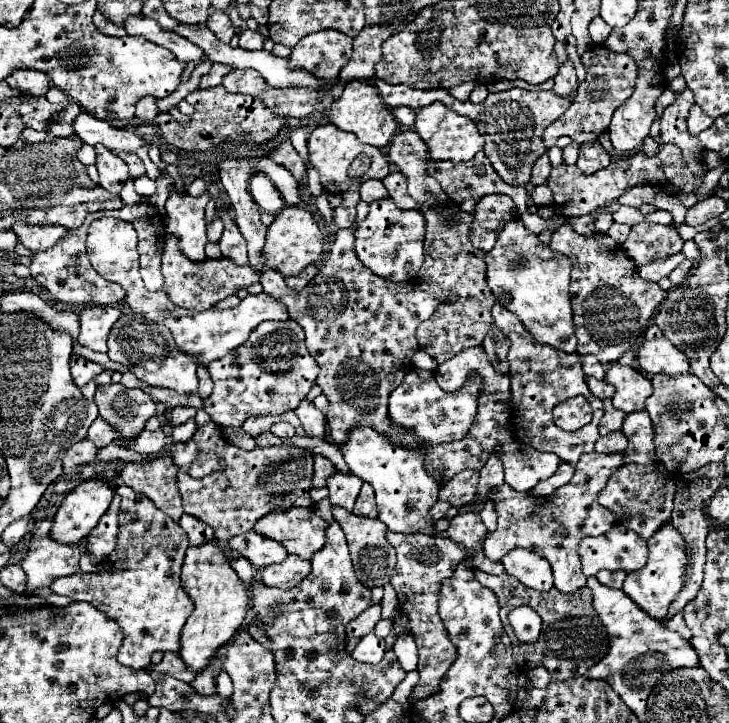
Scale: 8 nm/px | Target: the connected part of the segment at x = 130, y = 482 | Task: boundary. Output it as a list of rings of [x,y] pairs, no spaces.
[[[158,455],[140,465],[124,463],[120,477],[128,487],[152,499],[156,507],[160,507],[174,521],[178,521],[184,513],[182,499],[176,487],[176,467],[172,463],[172,457]]]

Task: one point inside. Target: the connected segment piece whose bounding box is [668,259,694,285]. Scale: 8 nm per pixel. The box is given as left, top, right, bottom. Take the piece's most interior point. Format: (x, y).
(681, 272)

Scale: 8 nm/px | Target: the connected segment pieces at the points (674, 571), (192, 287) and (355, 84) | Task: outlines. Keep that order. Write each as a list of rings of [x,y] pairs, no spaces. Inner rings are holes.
[[[666,523],[648,539],[648,549],[650,549],[648,563],[638,571],[628,573],[622,589],[648,615],[652,615],[654,619],[662,619],[668,613],[670,603],[676,599],[676,595],[684,587],[684,571],[688,567],[686,543],[684,543],[684,537],[680,535],[680,531],[676,531],[676,527]]]
[[[168,235],[164,243],[164,255],[162,255],[162,275],[164,275],[164,291],[168,293],[170,301],[184,309],[194,311],[206,311],[220,299],[236,293],[238,289],[246,289],[260,281],[260,273],[252,267],[240,267],[238,263],[232,263],[232,259],[204,259],[200,263],[190,263],[190,259],[180,251],[176,235]]]
[[[358,79],[346,83],[344,93],[334,101],[332,111],[336,111],[336,115],[328,115],[332,125],[336,125],[344,131],[352,131],[362,143],[370,143],[370,145],[376,145],[376,147],[388,145],[392,141],[396,129],[398,129],[398,123],[396,123],[392,111],[384,105],[384,101],[378,93],[378,87],[368,85],[364,81],[358,81]]]

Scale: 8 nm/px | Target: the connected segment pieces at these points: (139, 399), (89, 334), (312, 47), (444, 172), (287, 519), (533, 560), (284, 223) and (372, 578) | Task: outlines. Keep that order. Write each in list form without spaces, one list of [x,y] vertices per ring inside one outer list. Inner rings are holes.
[[[124,385],[98,387],[96,405],[100,417],[116,427],[118,439],[136,439],[146,419],[156,415],[156,405],[144,391]]]
[[[106,305],[106,307],[84,307],[80,311],[80,337],[78,343],[84,343],[84,347],[92,349],[92,351],[100,351],[106,353],[108,345],[106,339],[110,335],[112,325],[116,323],[116,319],[120,319],[122,311],[118,307]]]
[[[318,31],[304,35],[298,45],[294,45],[290,55],[290,65],[306,69],[308,73],[332,81],[338,77],[340,69],[352,57],[352,39],[342,31]]]
[[[482,151],[476,153],[474,159],[470,159],[470,161],[466,161],[466,163],[458,163],[458,165],[448,163],[448,161],[440,161],[440,163],[430,161],[428,173],[430,173],[432,177],[436,177],[436,181],[442,185],[442,189],[448,191],[448,197],[450,197],[452,201],[460,203],[460,207],[462,207],[466,213],[476,211],[476,203],[478,203],[484,195],[488,195],[488,193],[504,193],[504,195],[508,195],[508,197],[512,197],[512,199],[520,199],[520,201],[518,201],[518,203],[520,203],[520,211],[526,211],[526,207],[528,207],[528,191],[526,191],[526,185],[512,187],[512,185],[504,183],[504,181],[500,179],[500,175],[496,175],[494,167],[490,165],[488,157],[486,157]]]
[[[292,507],[270,511],[254,523],[254,531],[268,539],[276,539],[288,553],[310,559],[324,545],[328,523],[316,515],[312,507]]]
[[[512,549],[502,557],[502,565],[508,575],[516,577],[530,589],[548,591],[554,585],[550,563],[528,549]]]
[[[284,207],[274,223],[268,227],[266,233],[266,245],[264,245],[264,263],[268,263],[268,267],[276,269],[278,273],[282,273],[284,277],[294,277],[298,273],[302,273],[310,263],[316,263],[320,253],[322,253],[322,245],[324,245],[324,237],[318,229],[316,219],[300,207]]]
[[[332,507],[332,515],[340,523],[342,531],[346,533],[346,541],[350,547],[350,557],[358,581],[366,587],[384,587],[390,581],[390,571],[394,571],[396,565],[396,551],[386,539],[388,527],[380,519],[358,517],[352,511],[344,511],[344,507]]]

